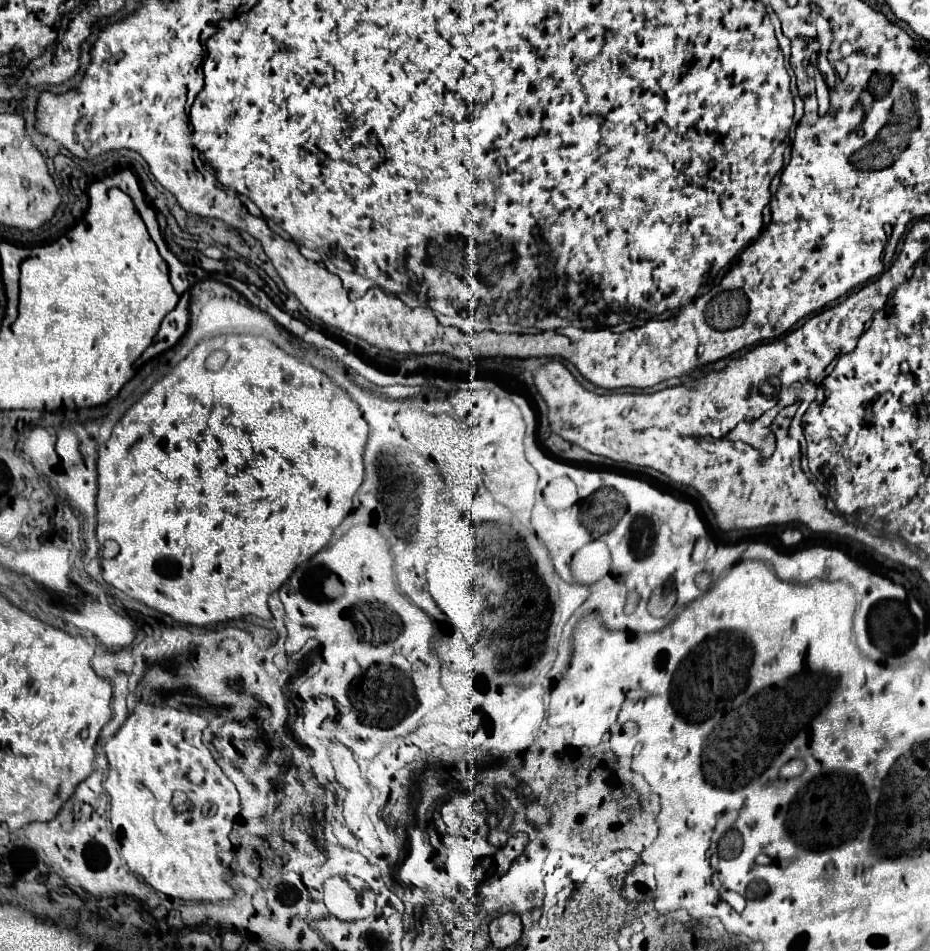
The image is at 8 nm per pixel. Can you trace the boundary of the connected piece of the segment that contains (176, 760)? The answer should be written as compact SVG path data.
M139 702L121 730L105 744L109 758L105 788L111 796L111 824L113 832L119 834L123 858L131 872L155 890L191 902L219 902L235 896L235 888L227 880L233 874L231 862L225 862L221 853L233 851L229 832L241 812L241 798L235 784L223 774L211 752L203 746L201 732L205 726L207 720L194 712L167 704Z

